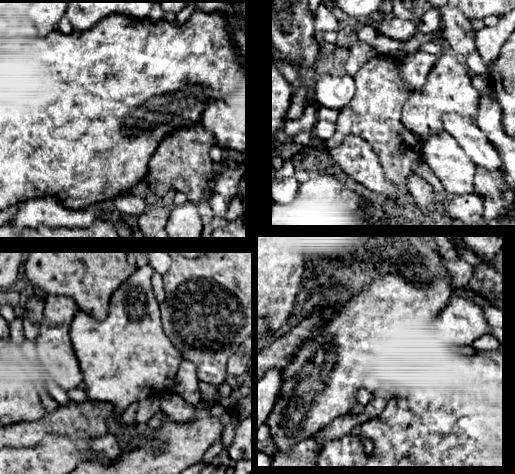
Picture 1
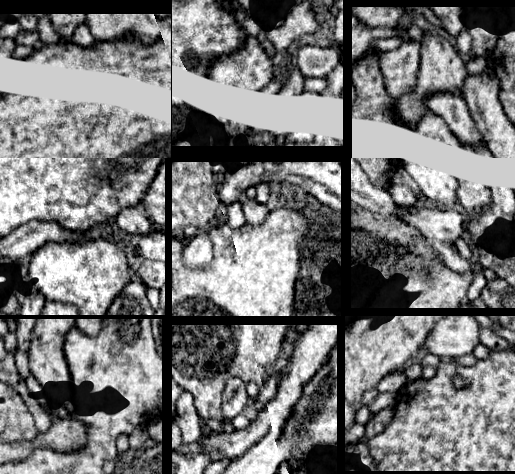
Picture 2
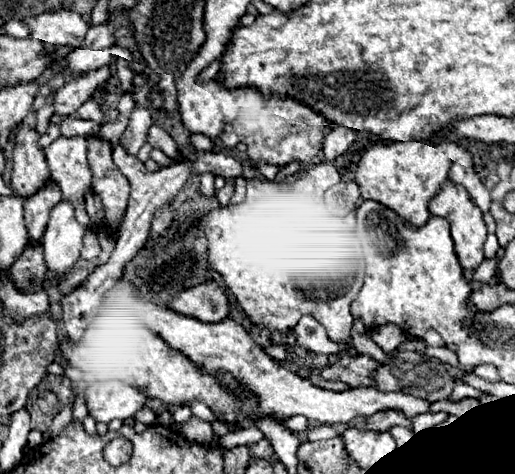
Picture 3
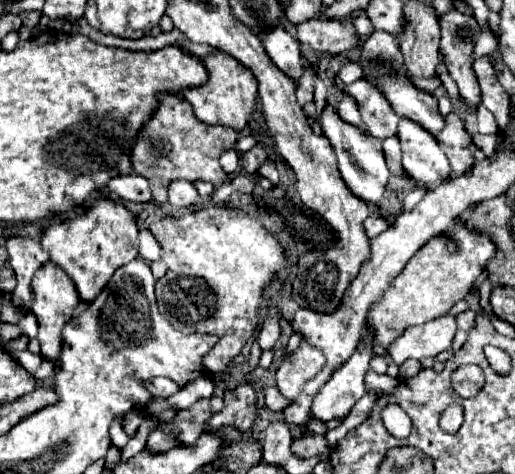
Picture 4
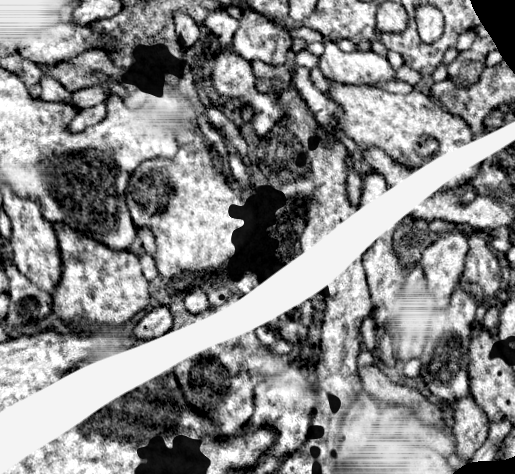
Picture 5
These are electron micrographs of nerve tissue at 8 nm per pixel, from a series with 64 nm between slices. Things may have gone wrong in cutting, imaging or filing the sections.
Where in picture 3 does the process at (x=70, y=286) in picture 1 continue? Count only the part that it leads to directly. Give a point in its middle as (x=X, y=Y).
(x=403, y=176)

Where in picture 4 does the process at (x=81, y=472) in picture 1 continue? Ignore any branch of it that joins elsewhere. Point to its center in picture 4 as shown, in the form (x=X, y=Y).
(x=164, y=439)

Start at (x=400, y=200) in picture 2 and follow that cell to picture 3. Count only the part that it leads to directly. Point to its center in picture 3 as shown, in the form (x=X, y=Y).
(x=91, y=246)

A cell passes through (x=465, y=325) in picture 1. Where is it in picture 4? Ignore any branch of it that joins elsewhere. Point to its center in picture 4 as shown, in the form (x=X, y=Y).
(x=423, y=341)

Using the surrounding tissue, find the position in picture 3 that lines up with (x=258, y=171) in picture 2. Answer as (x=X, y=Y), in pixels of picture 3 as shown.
(x=203, y=166)

